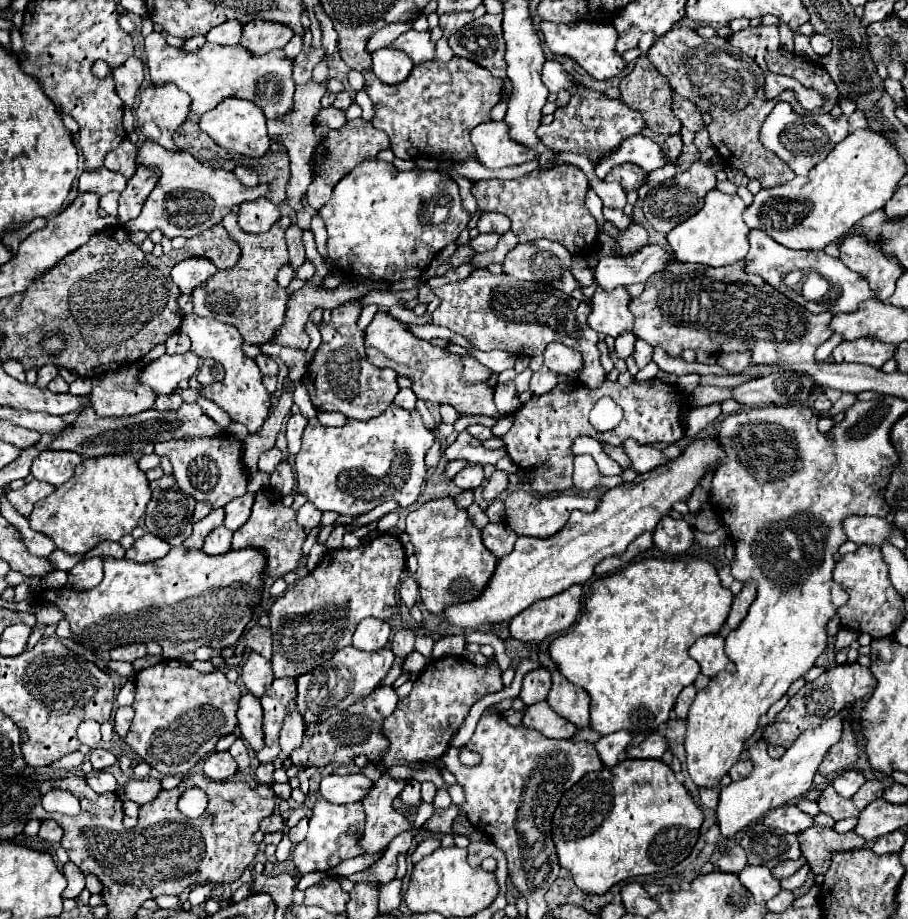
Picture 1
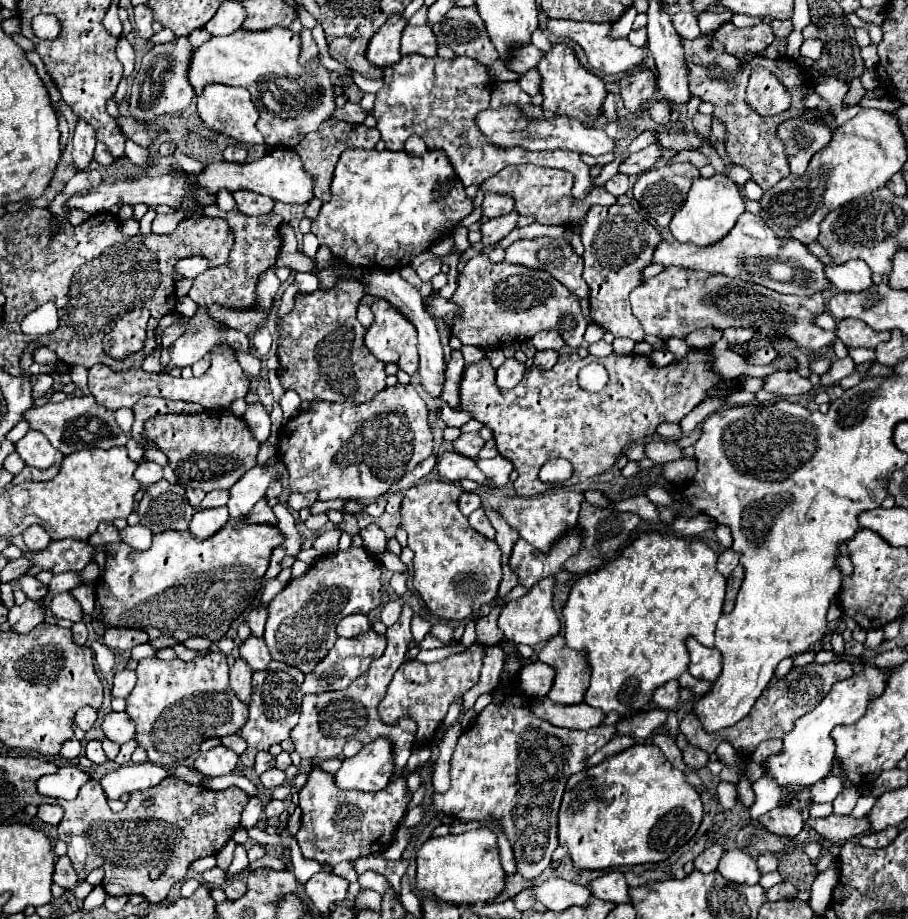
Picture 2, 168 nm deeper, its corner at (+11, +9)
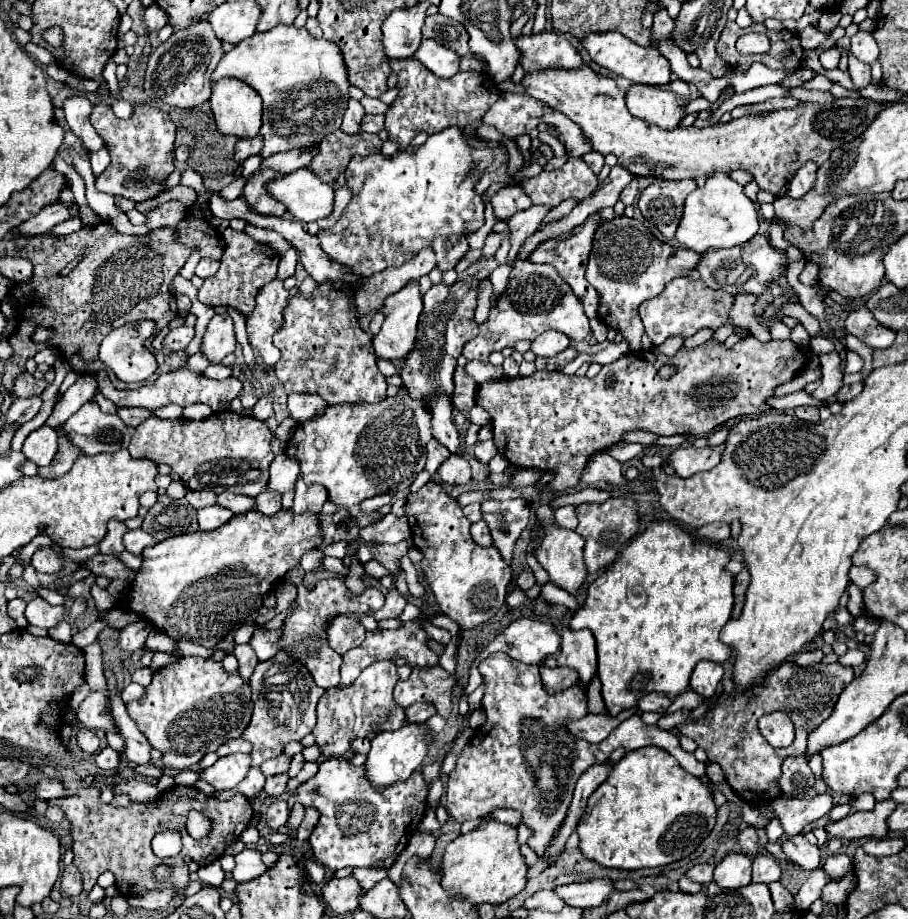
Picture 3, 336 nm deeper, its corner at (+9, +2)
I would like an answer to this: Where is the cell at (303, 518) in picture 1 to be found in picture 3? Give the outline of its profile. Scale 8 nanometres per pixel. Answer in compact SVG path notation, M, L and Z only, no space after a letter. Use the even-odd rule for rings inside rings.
M298 477L292 511L294 513L306 513L306 511L320 513L322 505L326 503L326 499L328 499L328 493L326 493L326 489L322 489L322 485L318 485L318 483L306 485L302 481L302 477Z

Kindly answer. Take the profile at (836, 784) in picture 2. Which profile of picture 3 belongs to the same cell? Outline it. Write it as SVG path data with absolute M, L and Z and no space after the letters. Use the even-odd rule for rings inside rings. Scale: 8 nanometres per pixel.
M822 793L814 799L774 799L770 805L772 817L784 827L786 839L802 835L804 827L832 809L832 797Z

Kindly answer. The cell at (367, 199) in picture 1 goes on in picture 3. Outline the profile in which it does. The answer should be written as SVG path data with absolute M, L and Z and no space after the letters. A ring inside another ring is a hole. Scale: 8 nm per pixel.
M448 127L440 133L434 133L420 147L408 147L392 157L382 153L376 155L354 155L346 167L346 185L352 189L354 197L344 209L338 223L330 229L318 231L318 241L322 251L340 265L346 265L358 277L368 277L378 271L384 271L392 265L402 265L422 247L430 247L436 237L446 237L452 233L464 233L466 229L478 231L484 225L484 203L476 193L474 185L480 181L482 171L494 163L490 147L474 149L464 137L462 129Z

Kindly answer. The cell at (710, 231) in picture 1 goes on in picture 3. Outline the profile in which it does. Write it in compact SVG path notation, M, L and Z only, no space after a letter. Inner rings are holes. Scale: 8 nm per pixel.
M714 173L706 179L704 187L698 187L692 195L688 195L684 203L682 221L676 231L676 239L696 253L704 253L708 249L724 249L734 245L748 243L754 233L758 233L758 211L756 205L746 197L744 187L732 181L724 173Z

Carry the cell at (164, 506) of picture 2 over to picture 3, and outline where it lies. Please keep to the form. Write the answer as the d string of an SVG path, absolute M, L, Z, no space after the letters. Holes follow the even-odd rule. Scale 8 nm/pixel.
M160 495L156 505L146 513L142 529L156 541L182 533L194 533L198 529L196 509L186 499L170 499L168 495Z

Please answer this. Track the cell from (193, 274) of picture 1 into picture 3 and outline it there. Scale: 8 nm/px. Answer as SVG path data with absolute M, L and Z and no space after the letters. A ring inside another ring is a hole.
M202 259L200 263L198 263L198 267L196 267L196 275L198 277L212 277L216 271L218 271L218 267L220 267L220 261L214 261L214 259Z

